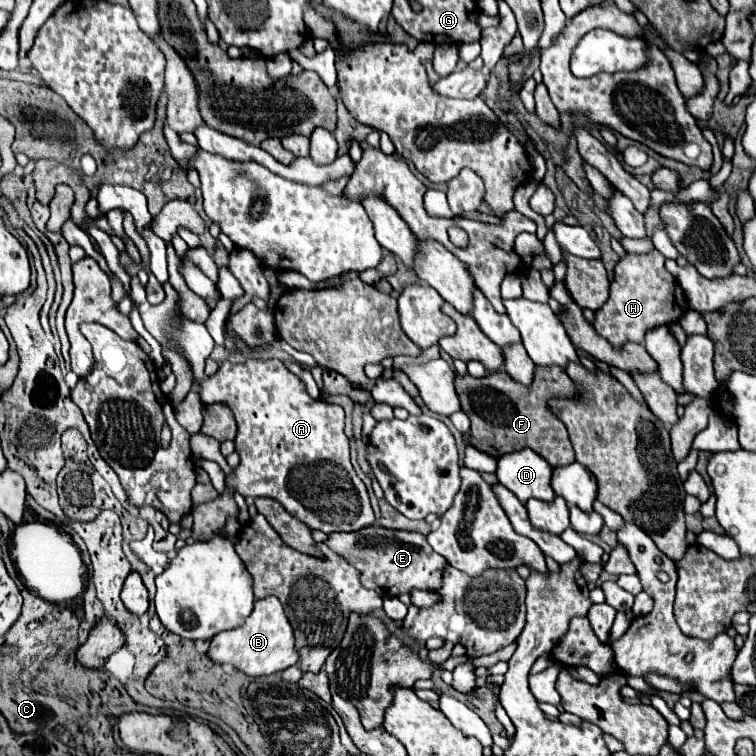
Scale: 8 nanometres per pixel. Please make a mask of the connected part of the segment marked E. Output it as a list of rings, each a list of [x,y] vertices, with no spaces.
[[[368,525],[366,529],[352,533],[330,533],[324,543],[360,573],[360,583],[366,589],[372,589],[382,597],[400,597],[412,589],[436,591],[440,589],[444,569],[448,567],[448,561],[428,545],[426,537],[414,531],[394,531],[380,525]]]

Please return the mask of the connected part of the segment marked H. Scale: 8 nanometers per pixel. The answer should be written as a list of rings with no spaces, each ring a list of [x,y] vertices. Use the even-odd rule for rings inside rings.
[[[658,251],[646,255],[626,255],[614,269],[610,299],[594,313],[592,327],[612,347],[622,349],[624,343],[644,343],[646,331],[680,321],[688,311],[688,301],[680,283],[664,269],[664,255]]]

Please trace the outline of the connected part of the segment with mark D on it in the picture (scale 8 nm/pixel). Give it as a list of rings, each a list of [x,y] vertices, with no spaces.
[[[532,449],[500,457],[496,477],[520,499],[520,503],[526,503],[532,497],[540,501],[552,501],[556,497],[550,485],[552,467]]]

